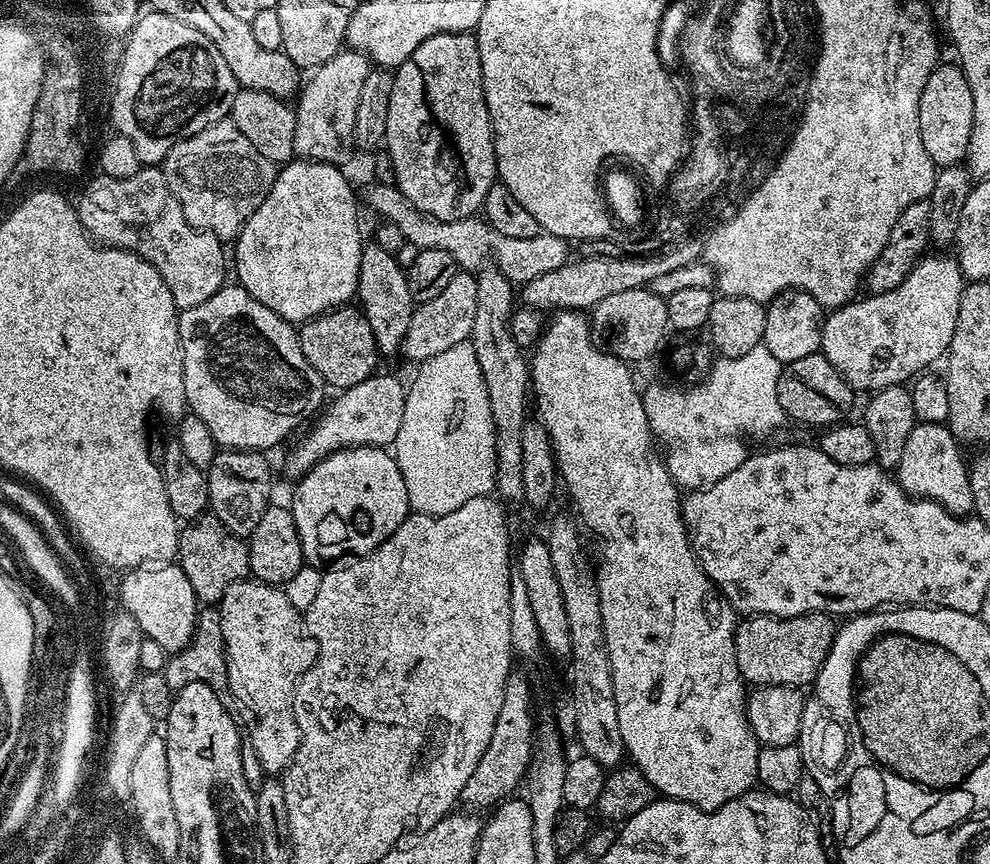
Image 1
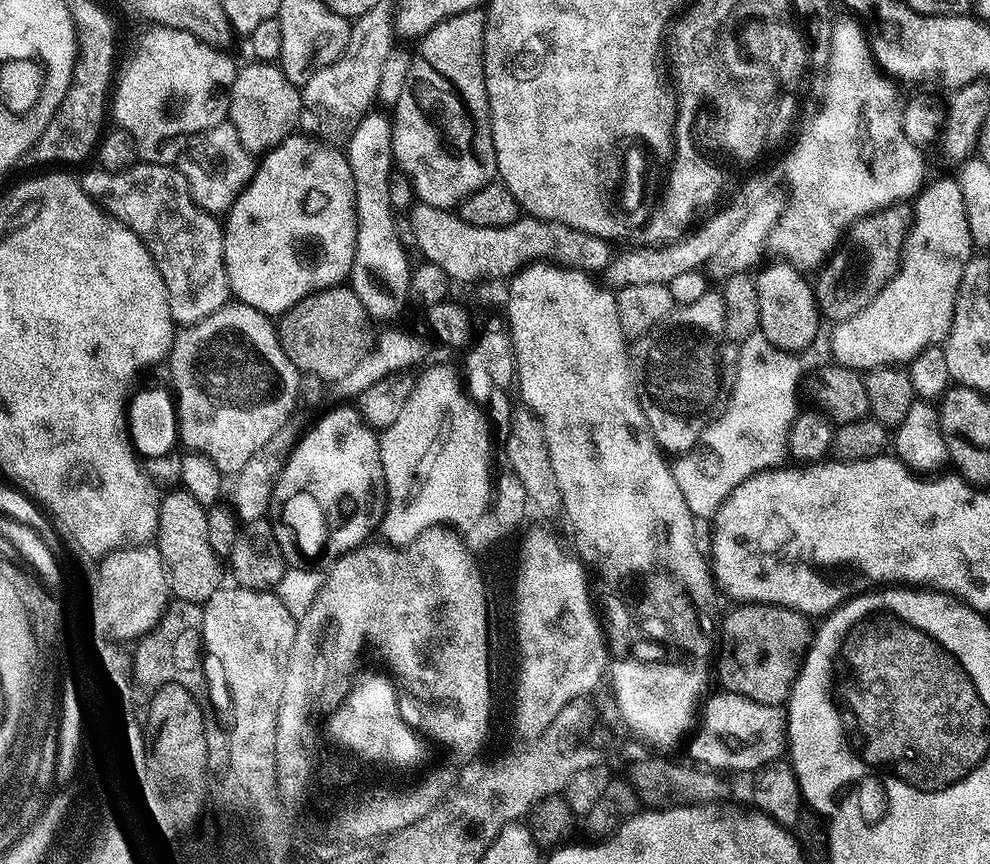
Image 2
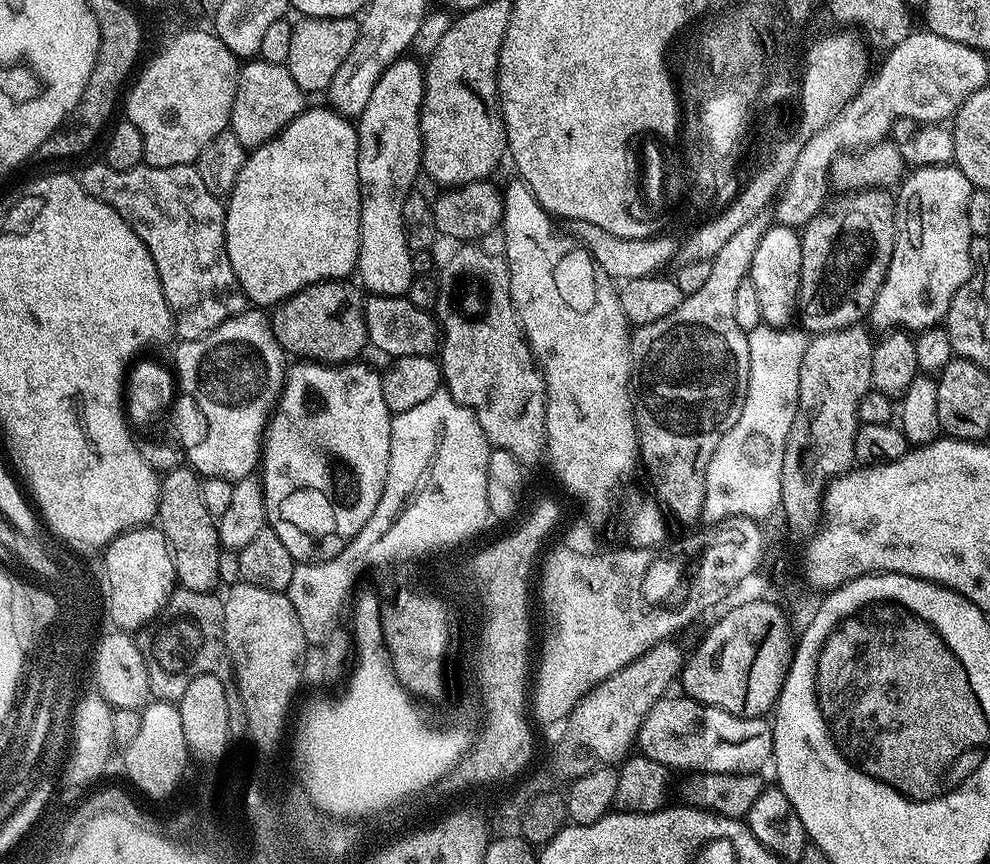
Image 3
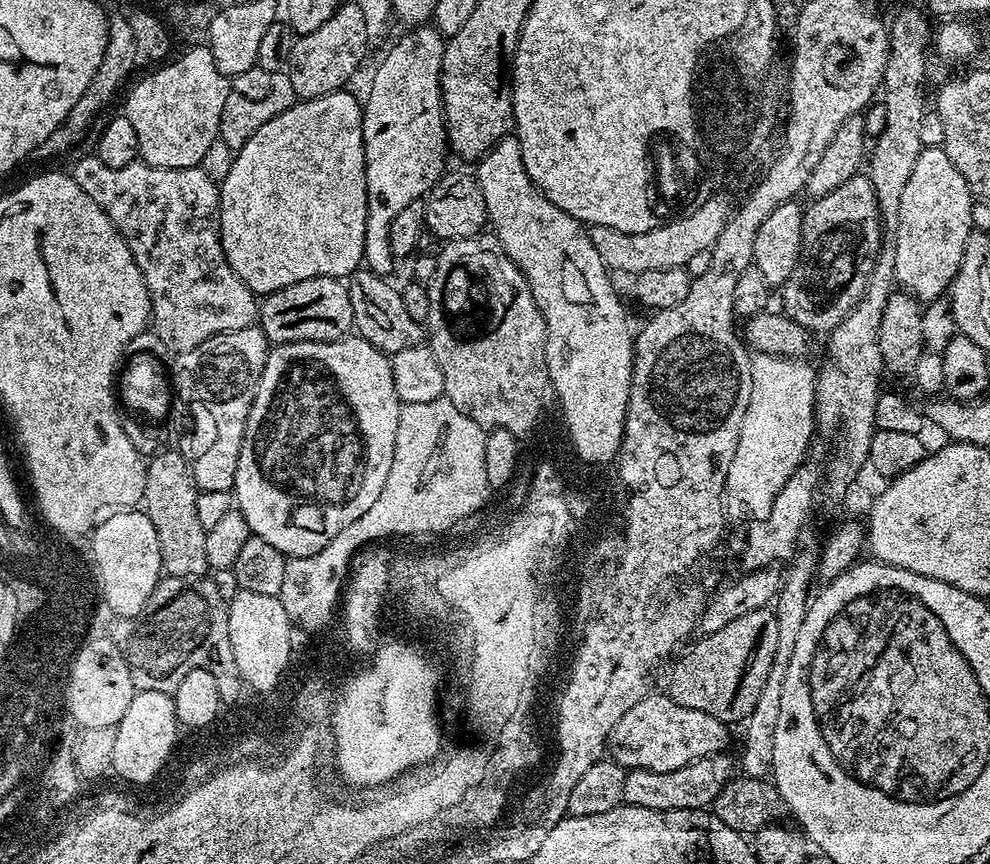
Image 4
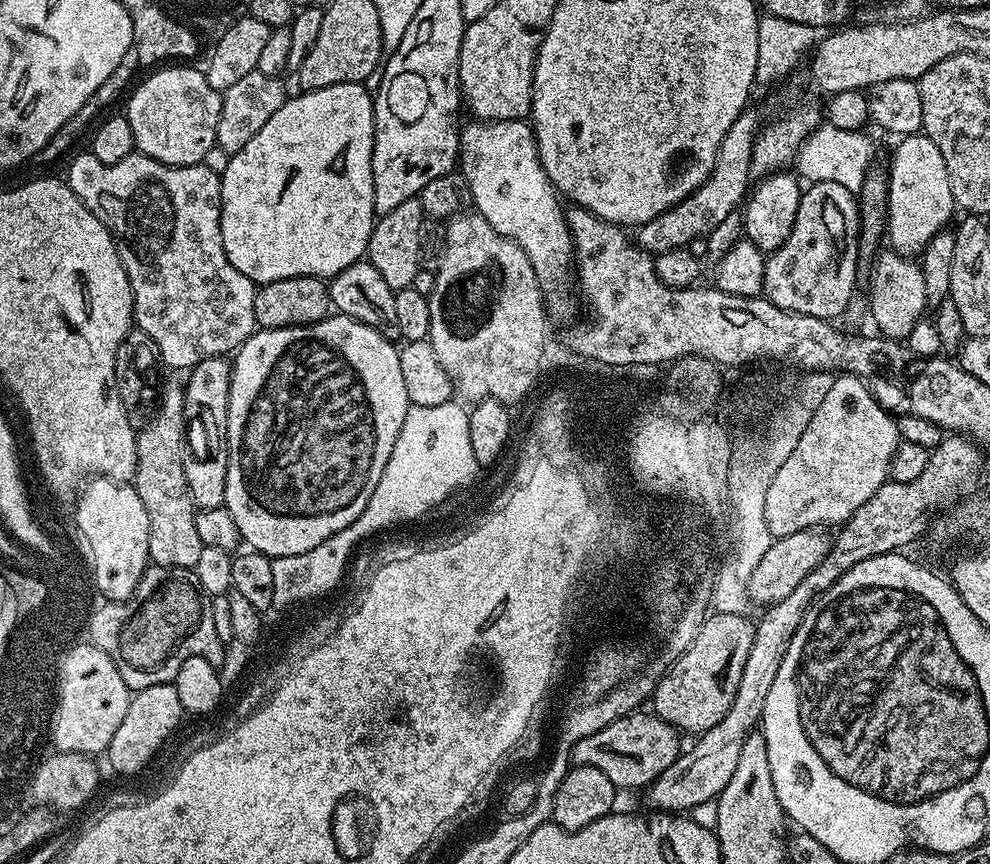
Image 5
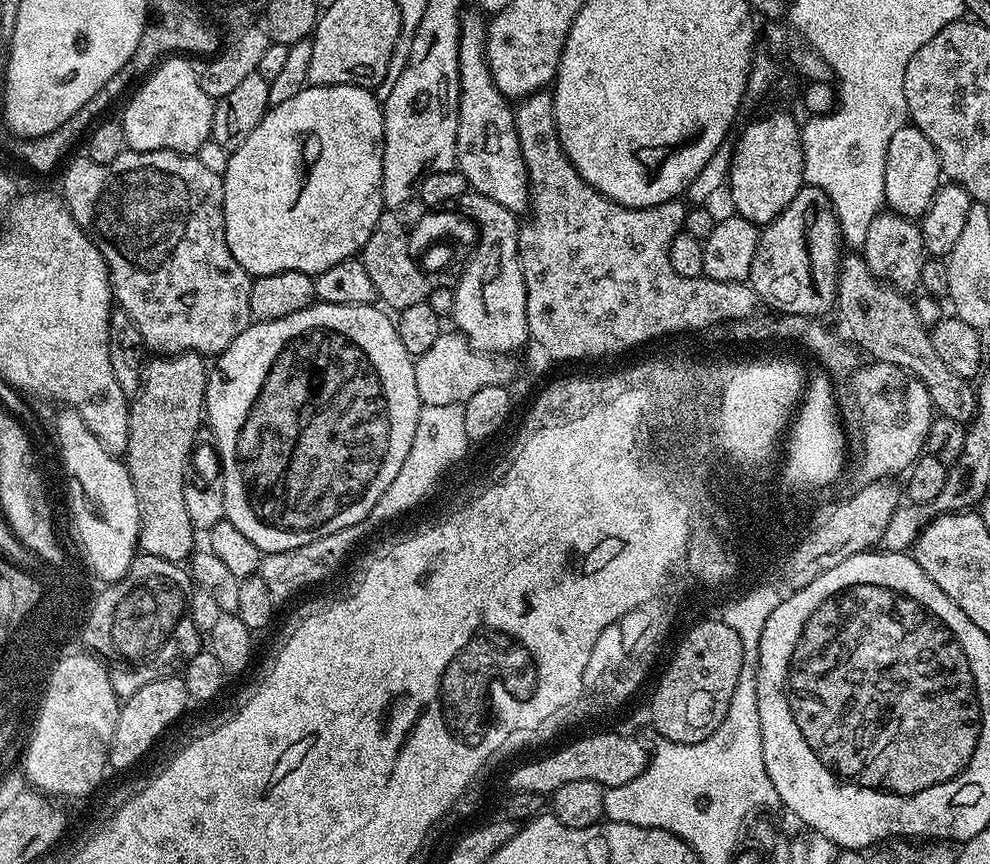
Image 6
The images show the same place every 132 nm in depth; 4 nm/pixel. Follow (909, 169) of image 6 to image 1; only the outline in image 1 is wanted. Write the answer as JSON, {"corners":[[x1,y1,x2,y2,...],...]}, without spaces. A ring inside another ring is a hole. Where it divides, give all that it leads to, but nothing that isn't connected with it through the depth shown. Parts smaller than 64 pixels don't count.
{"corners":[[948,254,934,255,938,256,925,255,917,260,910,274,894,290,865,295,865,300,857,298,825,315,820,352,857,393,871,394,911,381,947,353,950,338,954,338,954,326,958,326,958,302,966,279,956,258,944,256]]}

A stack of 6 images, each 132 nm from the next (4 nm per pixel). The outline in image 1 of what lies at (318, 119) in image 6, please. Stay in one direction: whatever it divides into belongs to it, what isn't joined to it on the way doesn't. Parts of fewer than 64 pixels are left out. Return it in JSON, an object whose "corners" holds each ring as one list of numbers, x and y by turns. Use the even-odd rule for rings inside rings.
{"corners":[[293,159,277,171,270,194,250,214,234,241,236,247,236,276,241,288,245,288,262,306,274,310,289,322,312,320,324,312,330,312,349,303,357,295,360,259,365,245,360,244,360,216,356,213,358,196,352,193,352,184,335,164,323,164,317,160]]}

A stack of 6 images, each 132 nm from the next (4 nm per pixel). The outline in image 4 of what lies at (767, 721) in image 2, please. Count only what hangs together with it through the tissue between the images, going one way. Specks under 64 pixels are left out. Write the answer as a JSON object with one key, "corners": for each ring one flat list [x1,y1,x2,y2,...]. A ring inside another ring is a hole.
{"corners":[[663,691,653,696,641,695,622,714,618,726,608,736,607,755,625,770,641,768,648,771,678,770,688,763,706,759,725,751,728,744,729,725,702,710,678,706]]}

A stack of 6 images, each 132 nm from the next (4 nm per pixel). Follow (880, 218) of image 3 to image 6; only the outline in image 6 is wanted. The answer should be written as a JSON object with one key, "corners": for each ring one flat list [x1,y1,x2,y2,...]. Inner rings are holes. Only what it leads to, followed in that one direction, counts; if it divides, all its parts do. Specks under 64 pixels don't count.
{"corners":[[805,186,776,220,763,225,747,283,765,305,773,304,777,313,823,317,823,312,833,311,836,303,840,248,842,237,832,203,822,190]]}

